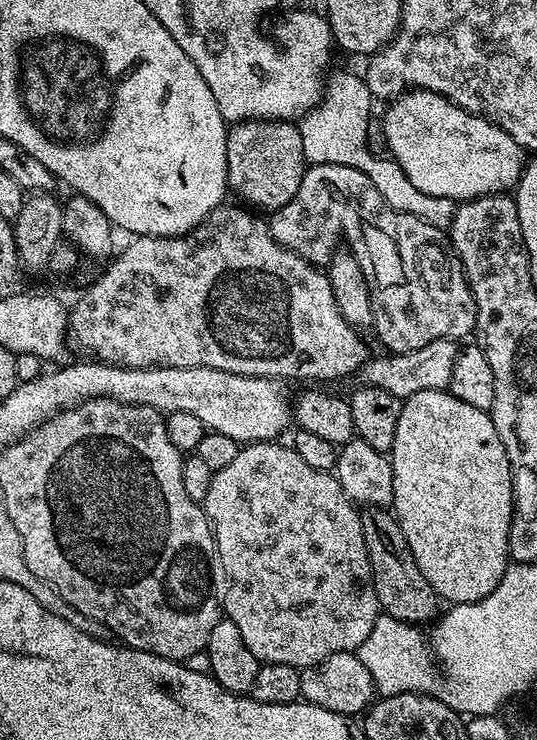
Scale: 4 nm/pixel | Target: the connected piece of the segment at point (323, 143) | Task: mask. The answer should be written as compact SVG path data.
M336 72L325 79L322 84L322 95L318 103L299 117L298 127L301 132L304 159L309 165L337 164L362 170L370 182L382 194L382 198L391 208L406 214L414 214L414 218L422 218L422 222L430 222L430 226L451 229L452 219L456 216L457 201L441 196L427 196L418 190L405 173L396 165L395 160L385 158L379 160L372 156L368 149L368 111L372 108L374 97L366 86L363 75L352 72Z

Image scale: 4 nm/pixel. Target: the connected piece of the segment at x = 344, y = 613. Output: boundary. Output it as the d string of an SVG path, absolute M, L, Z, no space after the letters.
M248 442L241 447L238 458L230 462L230 466L222 466L212 474L210 490L203 502L203 510L212 523L212 533L216 539L219 571L224 572L224 580L228 589L222 592L222 612L227 620L234 622L242 633L242 642L250 649L250 654L266 664L294 666L301 670L322 662L322 658L330 658L330 654L339 652L356 652L370 638L370 630L374 630L374 622L381 616L378 594L374 594L374 578L370 570L370 558L366 554L366 538L362 538L361 509L352 503L352 499L342 490L332 472L314 470L314 466L302 462L298 454L287 443L281 442Z

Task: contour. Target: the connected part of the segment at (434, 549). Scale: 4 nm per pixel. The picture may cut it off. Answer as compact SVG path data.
M422 390L404 400L402 414L398 418L398 431L394 433L394 446L390 459L394 470L394 494L390 508L396 521L402 526L402 534L406 534L406 542L410 542L410 554L414 554L414 562L418 562L418 570L422 570L422 578L426 578L426 582L430 582L430 586L436 591L437 597L441 601L448 600L449 605L473 604L486 598L496 589L509 566L508 531L512 528L514 515L512 467L508 461L506 446L502 446L502 438L498 438L498 430L494 430L491 415L454 398L447 390Z

